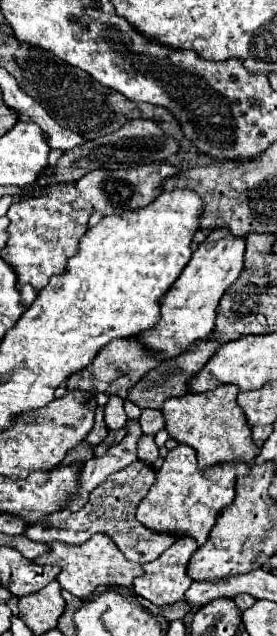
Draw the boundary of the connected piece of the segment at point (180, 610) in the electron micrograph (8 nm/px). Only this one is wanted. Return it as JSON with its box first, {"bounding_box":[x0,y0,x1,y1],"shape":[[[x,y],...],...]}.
{"bounding_box":[135,596,189,620],"shape":[[[135,596],[135,600],[137,600],[139,604],[143,604],[143,608],[147,608],[151,614],[163,616],[163,618],[167,618],[167,620],[183,620],[185,614],[187,614],[187,610],[189,610],[189,606],[187,606],[185,600],[167,606],[155,606],[155,604],[147,602],[145,598],[139,598],[139,596]]]}

